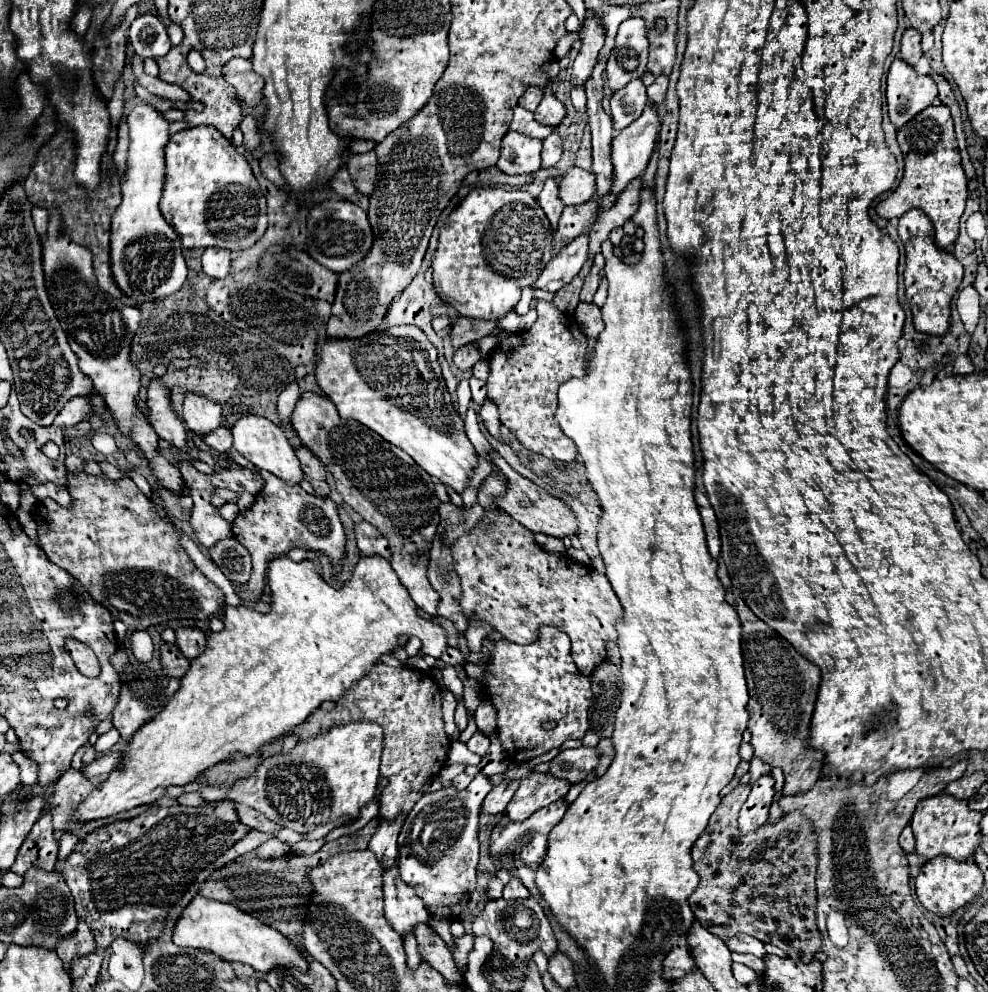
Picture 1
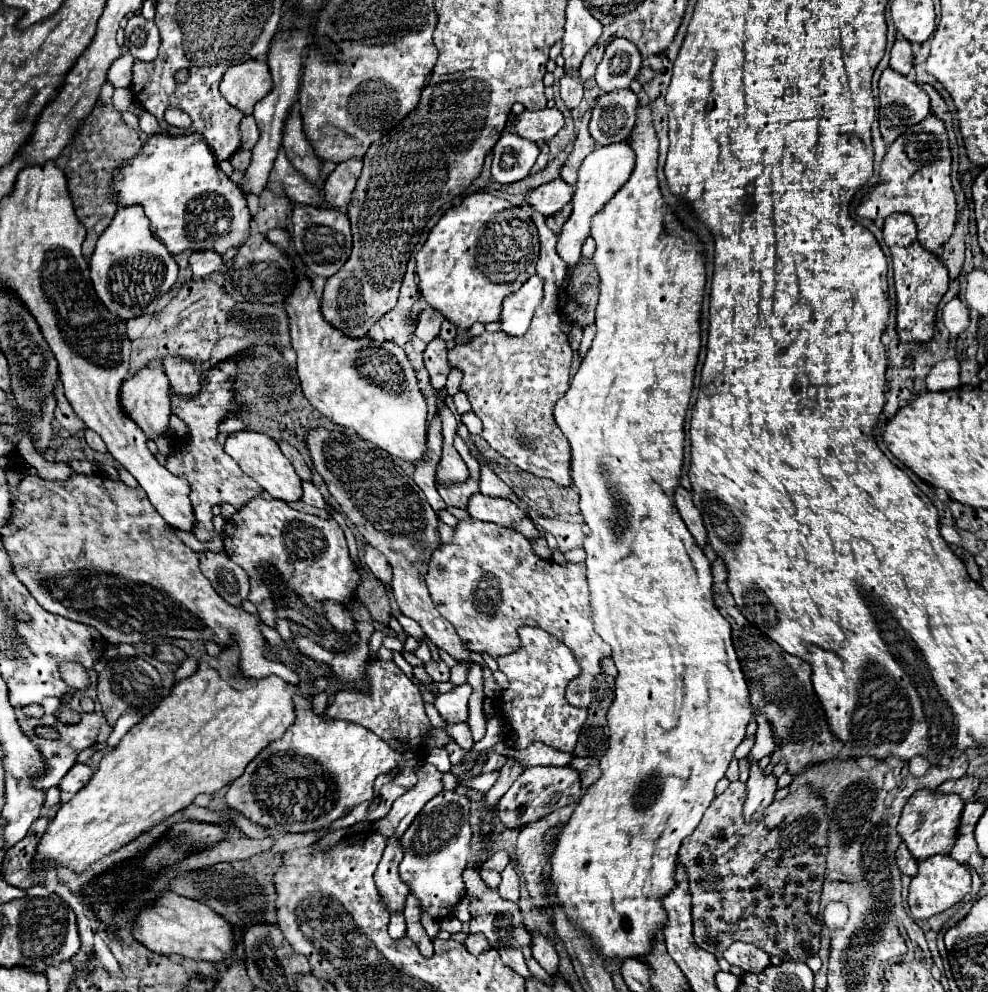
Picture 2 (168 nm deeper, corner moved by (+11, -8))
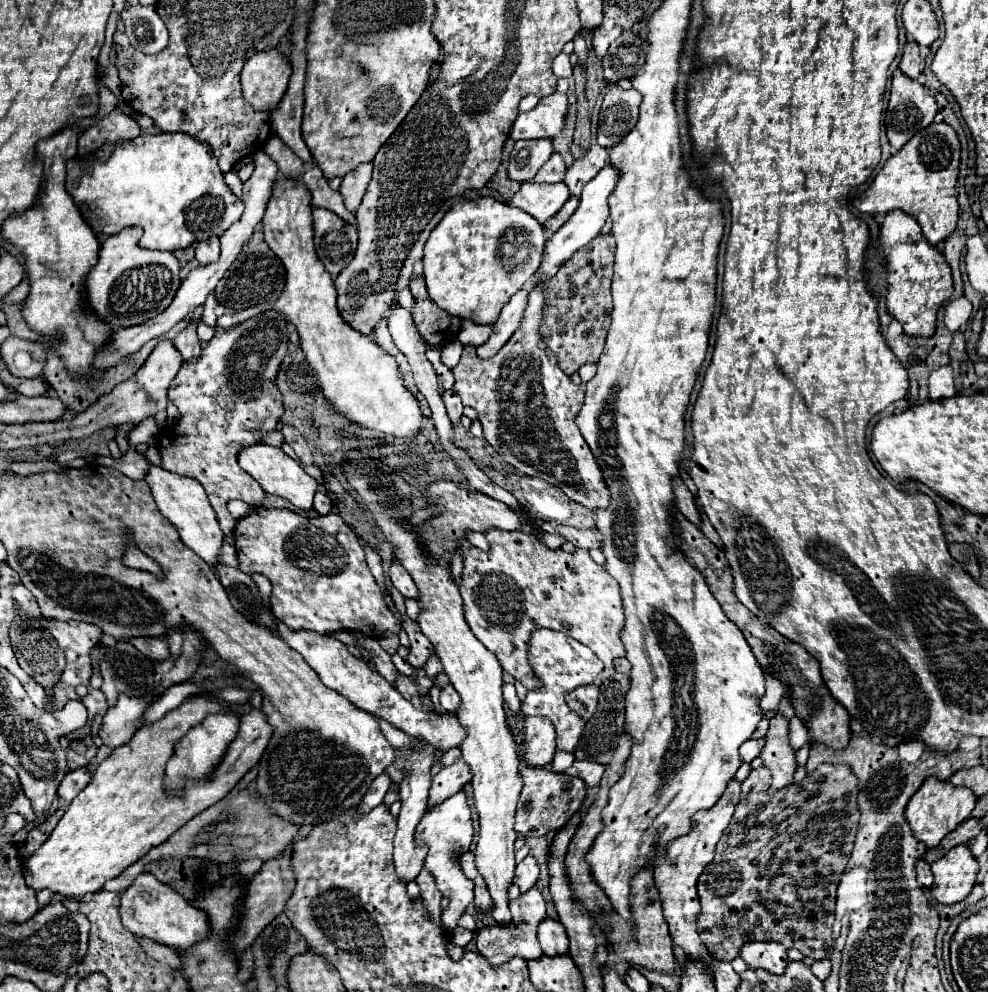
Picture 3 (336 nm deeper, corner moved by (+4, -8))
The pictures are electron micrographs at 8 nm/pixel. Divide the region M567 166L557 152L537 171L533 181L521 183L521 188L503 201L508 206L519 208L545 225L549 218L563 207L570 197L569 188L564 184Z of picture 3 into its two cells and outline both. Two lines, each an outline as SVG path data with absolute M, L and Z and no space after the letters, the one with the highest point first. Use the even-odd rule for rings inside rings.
M557 152L551 155L551 158L537 171L533 177L536 183L557 183L565 179L567 166L563 158Z
M527 181L522 182L520 187L511 198L503 201L508 206L514 206L527 212L542 225L545 225L547 220L553 217L570 197L569 188L564 182L536 183Z

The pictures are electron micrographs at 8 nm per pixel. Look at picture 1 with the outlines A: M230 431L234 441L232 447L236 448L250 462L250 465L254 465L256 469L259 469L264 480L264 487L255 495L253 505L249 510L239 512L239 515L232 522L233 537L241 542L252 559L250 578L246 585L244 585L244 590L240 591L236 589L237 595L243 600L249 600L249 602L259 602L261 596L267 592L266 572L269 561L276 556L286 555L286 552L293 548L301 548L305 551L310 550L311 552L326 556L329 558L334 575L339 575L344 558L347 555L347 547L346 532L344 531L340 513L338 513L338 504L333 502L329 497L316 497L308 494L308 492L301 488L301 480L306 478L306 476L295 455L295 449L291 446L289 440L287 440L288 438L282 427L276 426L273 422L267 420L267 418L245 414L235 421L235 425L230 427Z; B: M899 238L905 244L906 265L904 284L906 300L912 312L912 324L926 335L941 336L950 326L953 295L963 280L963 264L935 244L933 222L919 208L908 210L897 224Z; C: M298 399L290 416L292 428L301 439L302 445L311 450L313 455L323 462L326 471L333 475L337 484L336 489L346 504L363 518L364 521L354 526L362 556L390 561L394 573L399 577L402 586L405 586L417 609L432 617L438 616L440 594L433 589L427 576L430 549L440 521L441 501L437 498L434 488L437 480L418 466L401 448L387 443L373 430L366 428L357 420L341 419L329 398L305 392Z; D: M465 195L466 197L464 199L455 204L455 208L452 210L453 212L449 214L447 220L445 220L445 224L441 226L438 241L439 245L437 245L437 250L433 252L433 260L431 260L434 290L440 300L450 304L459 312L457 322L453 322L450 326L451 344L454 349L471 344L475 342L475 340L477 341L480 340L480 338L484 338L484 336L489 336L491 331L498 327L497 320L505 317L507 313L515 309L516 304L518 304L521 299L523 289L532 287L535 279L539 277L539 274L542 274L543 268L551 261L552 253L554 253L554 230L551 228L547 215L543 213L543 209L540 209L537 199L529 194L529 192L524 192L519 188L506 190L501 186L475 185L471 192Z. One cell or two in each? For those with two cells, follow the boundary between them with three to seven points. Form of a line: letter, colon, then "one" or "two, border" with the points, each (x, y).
A: two, border (260, 471), (265, 469), (288, 485), (299, 485)
B: one
C: two, border (364, 521), (368, 521), (387, 540), (391, 554), (390, 560)
D: two, border (459, 315), (478, 318), (496, 321)

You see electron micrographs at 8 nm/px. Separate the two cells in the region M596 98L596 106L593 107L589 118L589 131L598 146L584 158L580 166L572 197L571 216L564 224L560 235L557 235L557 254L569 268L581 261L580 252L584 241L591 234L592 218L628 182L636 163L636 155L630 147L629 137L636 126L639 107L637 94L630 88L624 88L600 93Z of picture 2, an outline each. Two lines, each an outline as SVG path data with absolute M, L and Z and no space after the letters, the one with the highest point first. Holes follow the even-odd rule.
M630 88L612 90L596 96L596 106L589 118L589 131L597 145L610 144L629 139L636 126L637 94Z
M624 139L624 141L610 144L609 146L599 145L584 158L578 172L575 192L572 197L573 210L571 216L564 224L560 235L557 235L557 254L560 255L560 258L569 268L573 268L576 263L581 261L580 252L584 241L591 234L592 218L628 182L634 171L635 163L636 155L634 155L634 150L630 147L629 139Z

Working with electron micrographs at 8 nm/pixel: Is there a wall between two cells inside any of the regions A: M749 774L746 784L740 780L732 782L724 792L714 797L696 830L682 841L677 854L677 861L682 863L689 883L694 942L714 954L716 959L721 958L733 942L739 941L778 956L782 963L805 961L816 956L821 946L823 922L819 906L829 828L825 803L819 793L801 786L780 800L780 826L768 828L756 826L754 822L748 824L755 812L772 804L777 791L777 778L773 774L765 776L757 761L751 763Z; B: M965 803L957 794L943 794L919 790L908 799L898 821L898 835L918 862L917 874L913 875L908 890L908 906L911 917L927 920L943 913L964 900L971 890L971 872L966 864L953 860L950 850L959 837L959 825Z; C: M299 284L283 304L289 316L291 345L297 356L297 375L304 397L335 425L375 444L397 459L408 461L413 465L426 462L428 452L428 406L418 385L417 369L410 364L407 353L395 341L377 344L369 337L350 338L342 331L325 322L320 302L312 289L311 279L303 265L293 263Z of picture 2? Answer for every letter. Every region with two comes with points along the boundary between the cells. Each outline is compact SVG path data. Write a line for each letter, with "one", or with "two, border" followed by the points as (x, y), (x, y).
A: two, border (745, 784), (746, 794), (741, 808), (741, 816), (747, 823)
B: two, border (948, 855), (936, 853), (925, 857), (919, 863)
C: one

